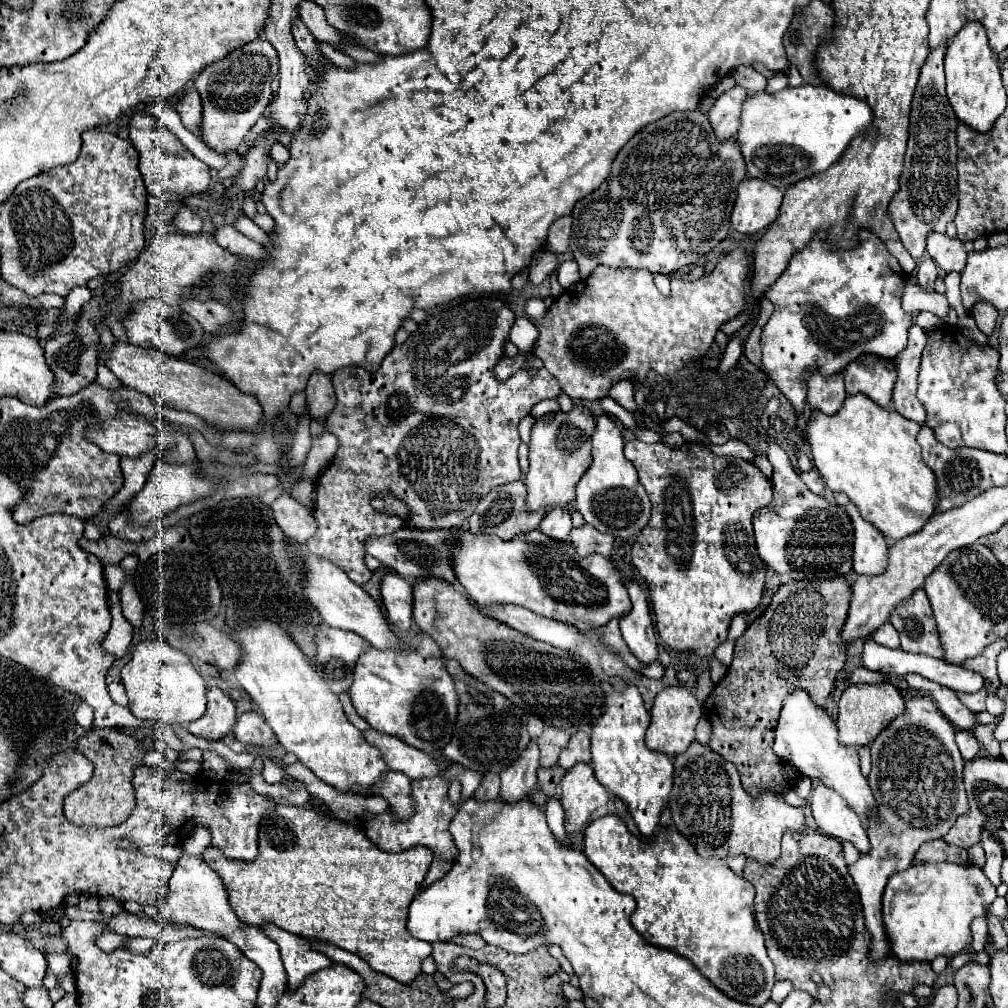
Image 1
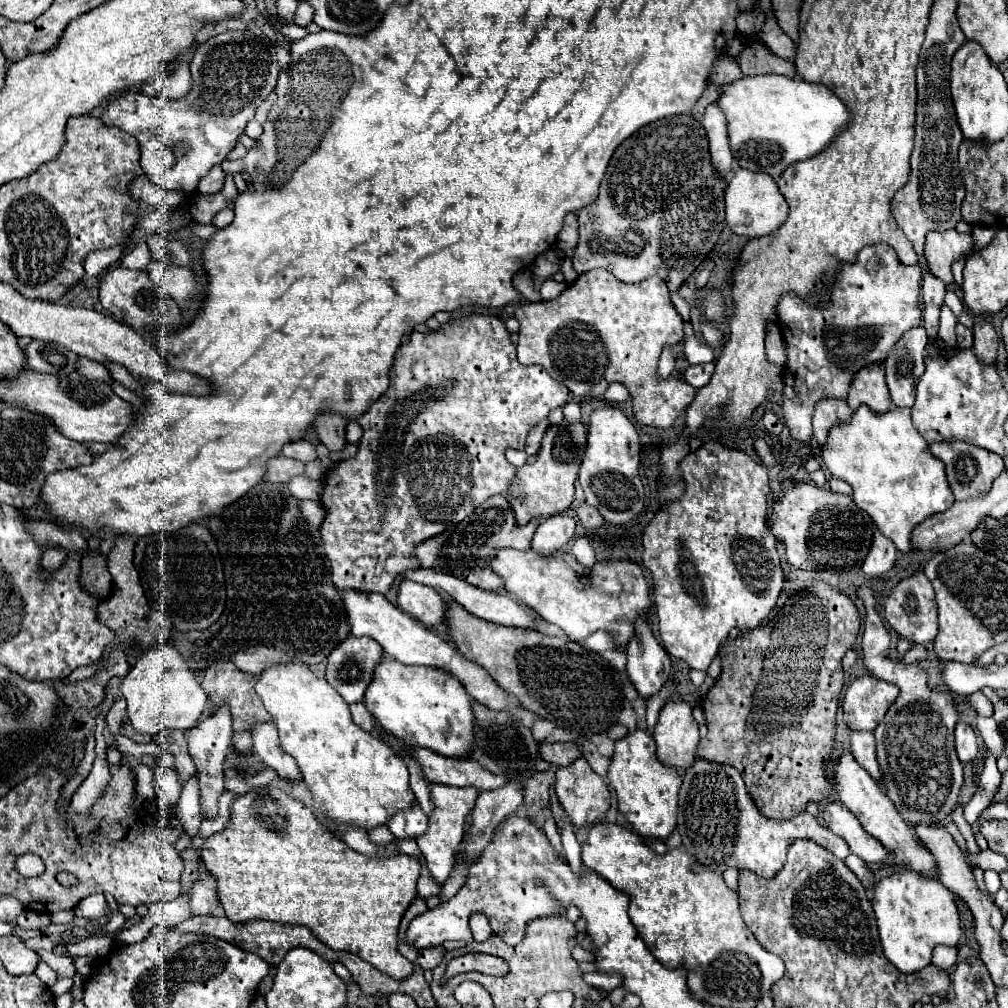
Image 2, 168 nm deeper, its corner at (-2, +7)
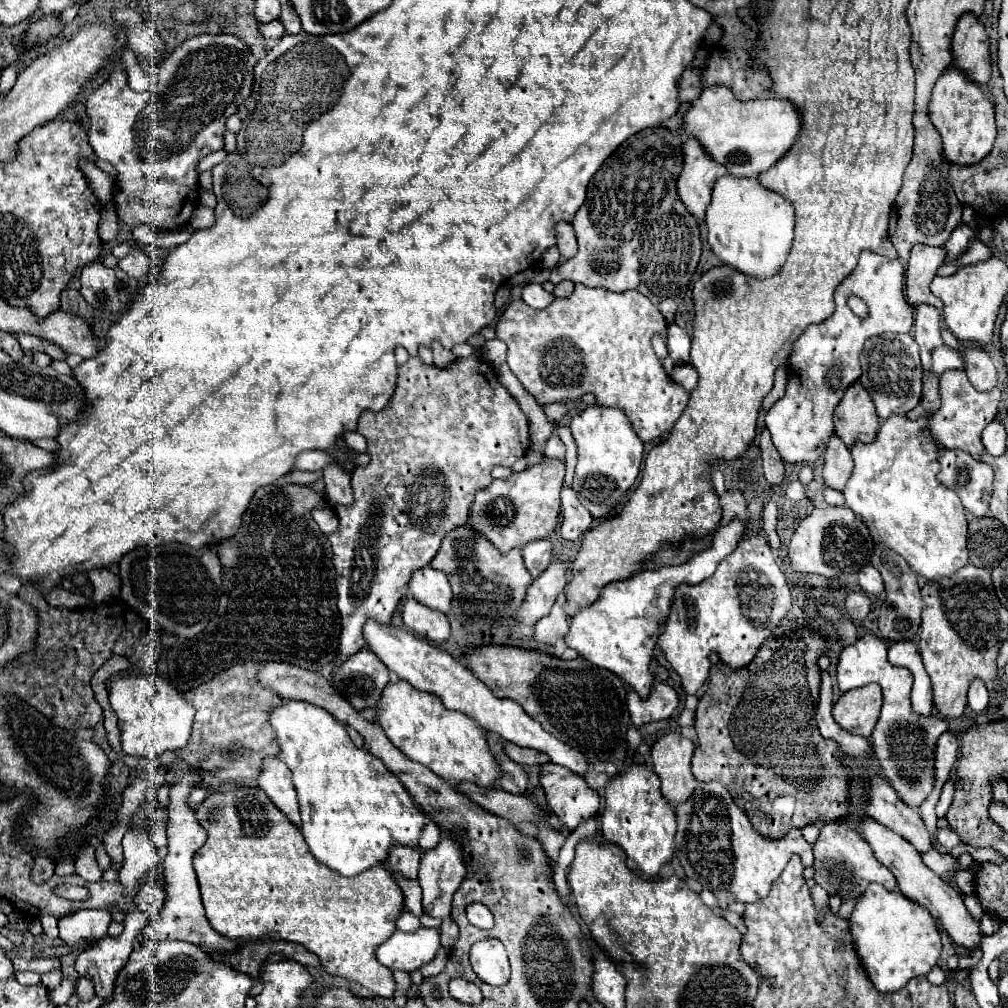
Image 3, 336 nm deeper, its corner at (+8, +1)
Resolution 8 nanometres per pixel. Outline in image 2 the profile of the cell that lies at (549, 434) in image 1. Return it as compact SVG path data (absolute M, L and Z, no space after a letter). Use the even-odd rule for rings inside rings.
M582 423L574 427L548 427L538 455L516 471L510 489L504 493L510 501L510 509L518 525L526 525L530 519L546 519L566 511L574 501L574 481L578 479L580 461L586 447L586 427Z

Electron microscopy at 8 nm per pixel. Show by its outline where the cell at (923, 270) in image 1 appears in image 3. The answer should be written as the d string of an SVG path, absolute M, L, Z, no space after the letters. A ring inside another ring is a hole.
M926 303L916 305L914 339L920 345L920 357L922 357L924 369L930 369L932 347L942 345L942 337L940 337L940 313L938 313L936 307L926 305Z

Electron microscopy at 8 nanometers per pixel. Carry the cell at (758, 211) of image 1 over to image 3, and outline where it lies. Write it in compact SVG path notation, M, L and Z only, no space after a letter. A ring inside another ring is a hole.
M720 177L714 185L712 203L706 209L704 223L712 251L726 265L752 277L768 277L780 271L792 247L794 209L782 195L764 189L758 179Z

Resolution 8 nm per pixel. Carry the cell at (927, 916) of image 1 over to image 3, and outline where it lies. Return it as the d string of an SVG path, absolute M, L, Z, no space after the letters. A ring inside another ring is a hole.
M876 883L868 885L868 891L864 891L856 903L850 925L864 969L874 987L884 993L898 991L912 977L926 975L936 965L942 951L940 931L932 913L900 891L888 891Z

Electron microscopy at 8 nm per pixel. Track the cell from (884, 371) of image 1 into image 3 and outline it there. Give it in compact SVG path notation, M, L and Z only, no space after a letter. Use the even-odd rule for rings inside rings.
M852 383L834 409L834 431L844 439L848 447L852 447L854 441L872 441L878 427L880 417L872 397L862 383Z

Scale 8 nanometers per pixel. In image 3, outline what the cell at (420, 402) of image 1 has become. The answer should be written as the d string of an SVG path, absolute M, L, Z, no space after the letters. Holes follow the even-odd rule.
M474 349L472 357L466 359L456 359L452 365L440 369L436 365L426 365L418 355L410 357L408 363L398 367L398 383L396 383L396 391L388 403L388 407L384 407L382 411L374 413L374 411L364 411L358 419L358 433L366 437L368 447L366 447L366 455L370 455L370 463L368 465L358 465L352 471L352 491L354 491L354 503L352 505L336 505L334 511L338 515L338 529L334 533L328 535L330 545L332 545L332 563L334 563L334 571L336 571L336 603L340 609L340 617L342 617L342 633L340 633L340 655L334 661L342 663L348 655L352 655L352 651L358 651L364 647L364 639L360 639L360 629L364 625L364 619L372 617L378 623L390 623L390 617L398 605L398 601L402 597L408 595L408 579L412 577L412 573L416 569L422 569L424 565L428 565L432 561L432 557L436 555L444 535L448 531L452 531L458 525L464 525L468 521L468 513L470 513L470 505L474 503L474 495L480 489L486 489L494 479L490 475L494 465L502 465L502 467L512 467L530 447L528 441L528 415L522 411L518 399L514 395L510 395L510 391L500 385L496 371L480 357L480 351Z

